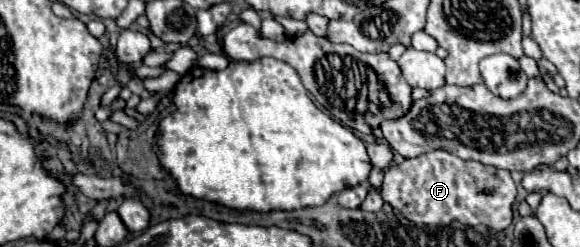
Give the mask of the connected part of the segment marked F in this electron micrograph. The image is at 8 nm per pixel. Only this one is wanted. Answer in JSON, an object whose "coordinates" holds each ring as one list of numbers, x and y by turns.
{"coordinates":[[434,150,390,166,384,174,380,194,386,204,416,224,448,226,458,220,466,226,484,224,492,230,504,230,512,224,516,184,508,170,460,160,446,150]]}

